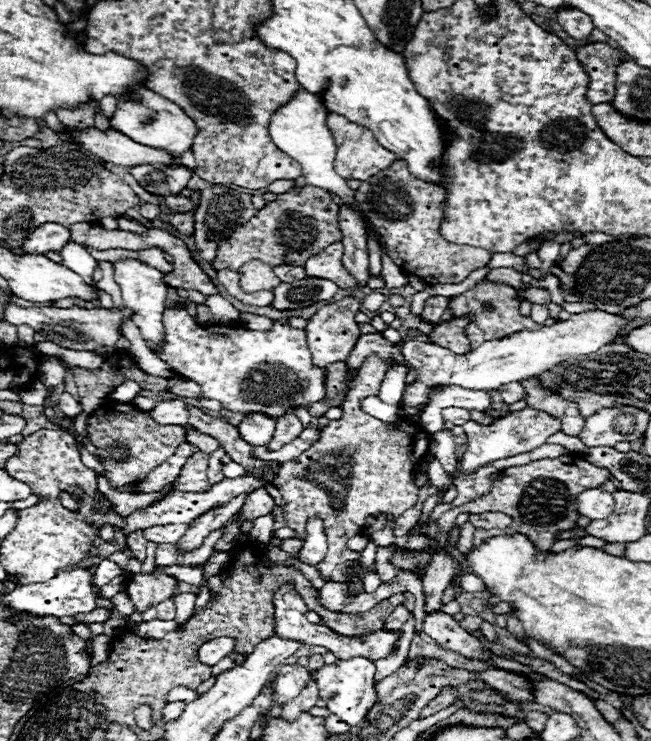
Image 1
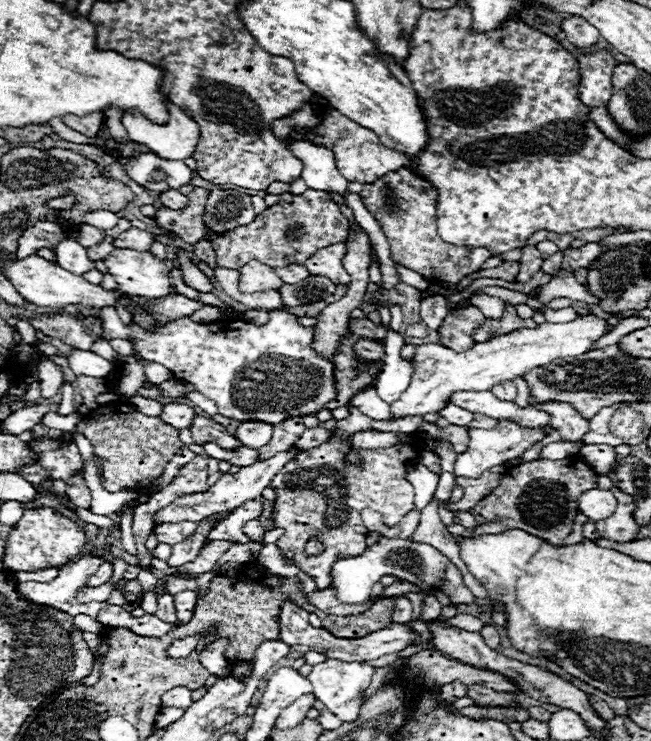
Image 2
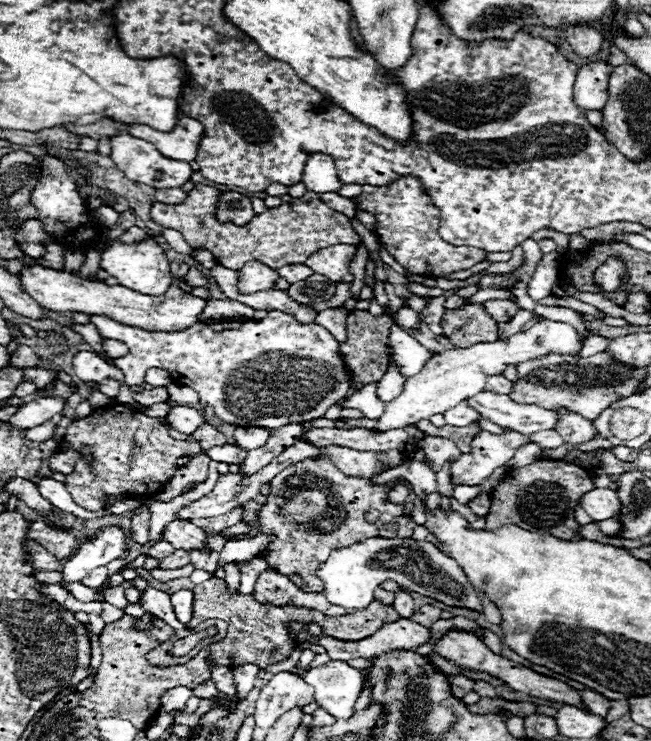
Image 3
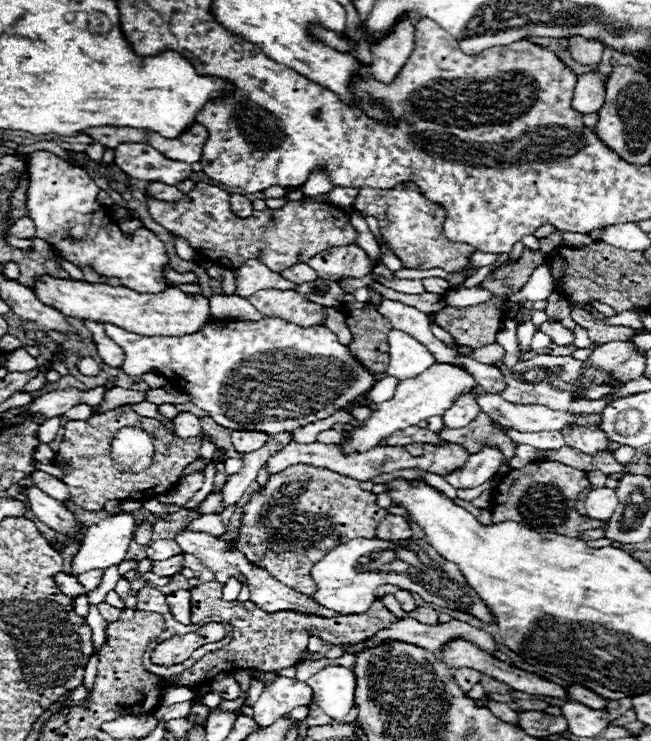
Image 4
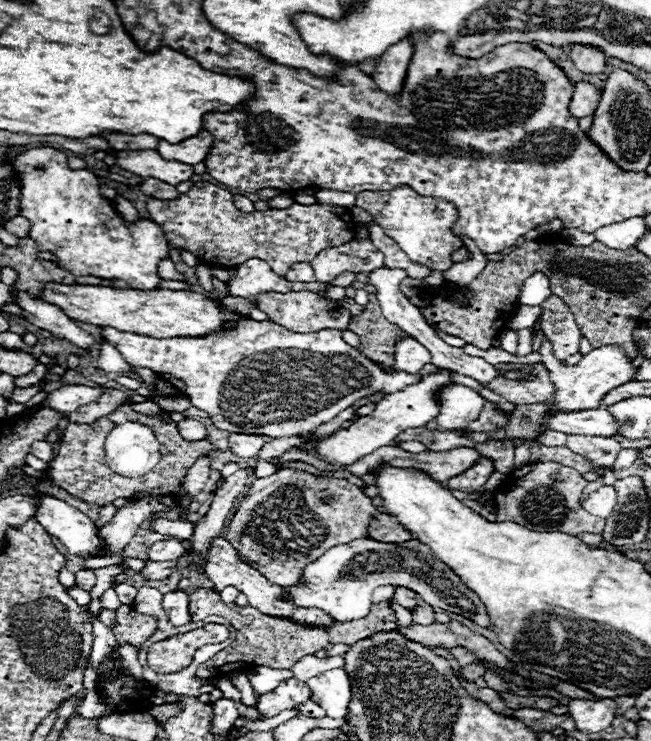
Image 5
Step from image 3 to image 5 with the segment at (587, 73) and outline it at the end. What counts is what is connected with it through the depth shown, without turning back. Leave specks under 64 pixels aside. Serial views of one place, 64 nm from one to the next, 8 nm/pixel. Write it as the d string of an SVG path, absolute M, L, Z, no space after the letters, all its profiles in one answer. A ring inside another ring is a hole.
M580 82L574 86L574 94L572 94L568 110L574 118L592 116L594 110L598 108L598 102L600 102L600 90L596 90L592 84Z

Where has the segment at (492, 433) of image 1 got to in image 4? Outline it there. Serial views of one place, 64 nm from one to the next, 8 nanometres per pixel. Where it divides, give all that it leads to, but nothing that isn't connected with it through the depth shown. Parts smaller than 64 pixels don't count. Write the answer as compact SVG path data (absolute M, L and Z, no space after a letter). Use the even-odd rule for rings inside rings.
M484 448L482 452L472 454L462 468L448 474L446 482L452 484L454 488L476 488L488 482L496 474L500 464L502 464L500 452L496 448Z

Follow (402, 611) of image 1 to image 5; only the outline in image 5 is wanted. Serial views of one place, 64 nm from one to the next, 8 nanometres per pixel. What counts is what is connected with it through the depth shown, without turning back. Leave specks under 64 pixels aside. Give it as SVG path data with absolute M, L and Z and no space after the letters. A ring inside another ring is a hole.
M396 586L396 590L394 590L394 600L400 604L400 606L404 606L404 608L408 608L408 610L412 610L414 606L416 606L416 592L414 590L408 590L408 588L404 588L404 586Z

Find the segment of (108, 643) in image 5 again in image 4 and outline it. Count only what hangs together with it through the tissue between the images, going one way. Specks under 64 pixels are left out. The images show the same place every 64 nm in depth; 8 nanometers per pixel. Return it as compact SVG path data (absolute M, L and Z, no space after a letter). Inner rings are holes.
M90 606L88 626L92 628L92 634L94 634L94 652L100 652L100 648L102 648L104 642L106 642L106 628L108 628L108 622L100 616L98 606Z

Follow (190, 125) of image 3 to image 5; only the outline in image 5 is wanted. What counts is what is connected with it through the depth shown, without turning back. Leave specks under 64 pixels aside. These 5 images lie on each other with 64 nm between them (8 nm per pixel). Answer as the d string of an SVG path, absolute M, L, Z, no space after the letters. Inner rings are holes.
M202 130L198 136L188 138L180 144L170 144L166 140L160 140L158 144L158 152L162 158L166 160L180 160L184 164L200 164L204 162L204 158L210 154L214 144L214 138L210 136L210 132Z

